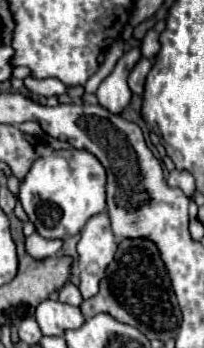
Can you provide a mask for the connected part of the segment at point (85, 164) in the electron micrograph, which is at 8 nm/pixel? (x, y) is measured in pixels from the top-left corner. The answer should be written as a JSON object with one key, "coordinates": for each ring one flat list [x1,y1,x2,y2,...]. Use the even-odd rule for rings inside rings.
{"coordinates":[[55,150,31,166,25,182,21,182,19,200,43,238,67,240,75,236,91,216,105,210,105,168,89,150]]}

